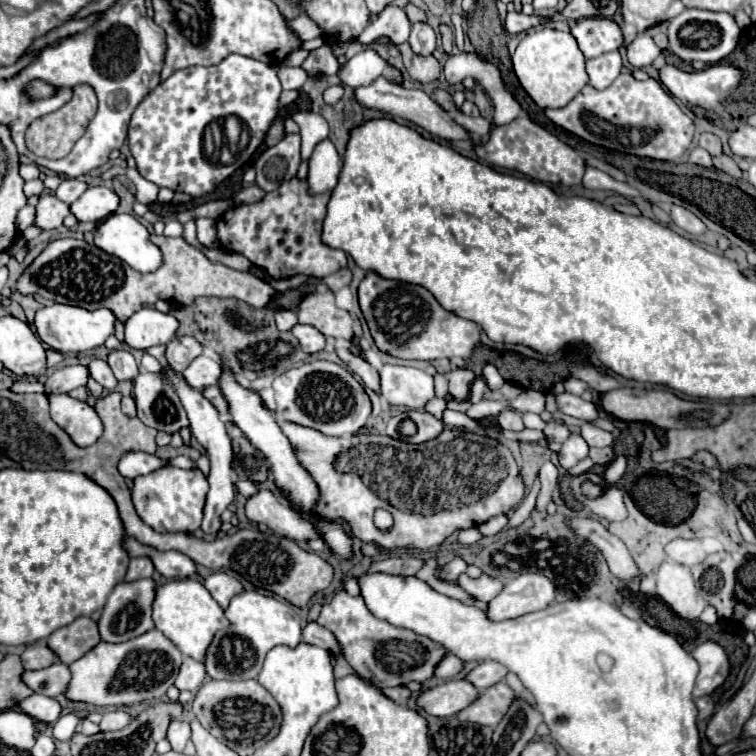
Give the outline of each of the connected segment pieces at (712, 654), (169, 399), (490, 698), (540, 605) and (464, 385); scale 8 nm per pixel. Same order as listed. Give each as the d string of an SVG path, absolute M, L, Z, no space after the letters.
M703 642L693 650L693 658L699 662L699 676L695 682L693 696L711 694L729 676L729 658L725 650L715 642Z
M139 372L139 376L133 380L133 398L137 402L137 418L155 430L165 430L165 432L179 432L183 426L189 426L187 412L177 396L177 392L163 382L161 374L151 374L151 372Z
M497 682L491 688L479 692L479 698L467 708L463 708L457 718L461 722L497 726L503 714L507 712L507 706L511 706L511 698L515 698L515 692L505 682Z
M523 572L509 580L503 590L487 604L487 618L501 622L543 610L553 602L553 596L555 588L543 574Z
M453 368L449 374L449 394L455 400L465 400L471 390L471 382L475 380L475 374L467 368Z

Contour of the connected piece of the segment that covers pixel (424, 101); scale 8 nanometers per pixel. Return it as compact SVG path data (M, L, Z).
M379 76L373 84L369 86L361 86L355 90L355 98L361 106L365 108L377 108L383 112L389 112L391 116L401 116L407 118L411 122L415 122L417 126L429 130L431 134L445 138L445 140L469 140L469 130L465 130L461 124L457 124L435 100L431 100L423 90L407 90L403 86L397 86L393 82L389 82L387 78Z

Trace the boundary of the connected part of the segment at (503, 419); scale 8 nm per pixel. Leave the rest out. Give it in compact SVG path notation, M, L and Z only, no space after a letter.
M503 410L499 416L497 416L497 422L501 428L505 430L513 430L513 432L521 432L525 426L523 426L523 420L521 420L521 414L515 412L515 410Z

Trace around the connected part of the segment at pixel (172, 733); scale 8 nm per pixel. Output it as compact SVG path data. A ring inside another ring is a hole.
M171 720L169 724L169 730L167 730L167 740L171 742L171 748L175 752L183 752L185 750L185 744L191 736L191 730L189 730L189 724L183 722L183 720Z

